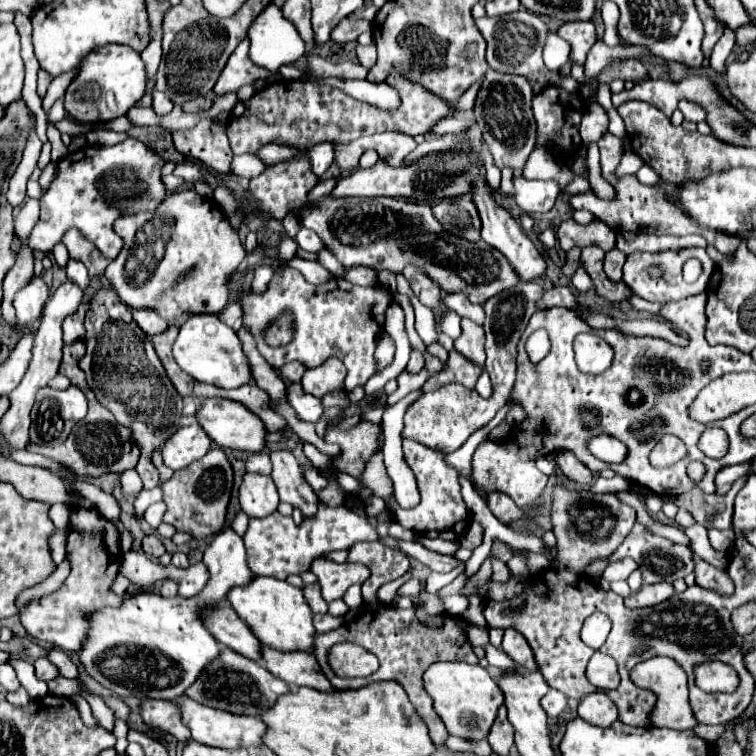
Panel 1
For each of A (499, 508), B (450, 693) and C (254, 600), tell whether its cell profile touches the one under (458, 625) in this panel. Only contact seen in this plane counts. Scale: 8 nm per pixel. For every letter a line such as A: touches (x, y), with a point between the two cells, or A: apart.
A: apart
B: touches (429, 694)
C: touches (314, 643)

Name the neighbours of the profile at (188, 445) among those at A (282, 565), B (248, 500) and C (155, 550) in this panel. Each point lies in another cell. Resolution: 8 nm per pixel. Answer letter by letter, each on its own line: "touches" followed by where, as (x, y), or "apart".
A: apart
B: apart
C: apart

